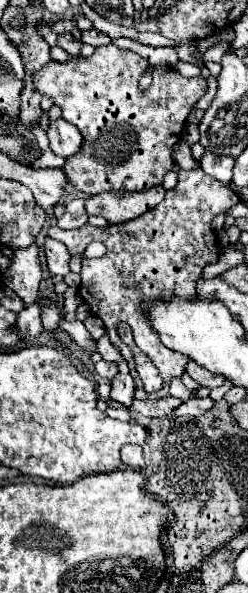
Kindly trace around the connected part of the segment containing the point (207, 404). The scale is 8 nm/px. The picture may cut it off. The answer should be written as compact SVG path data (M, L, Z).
M204 397L204 399L190 399L190 401L184 401L176 411L174 415L186 415L186 417L198 417L206 411L210 411L214 407L214 401L210 397Z

